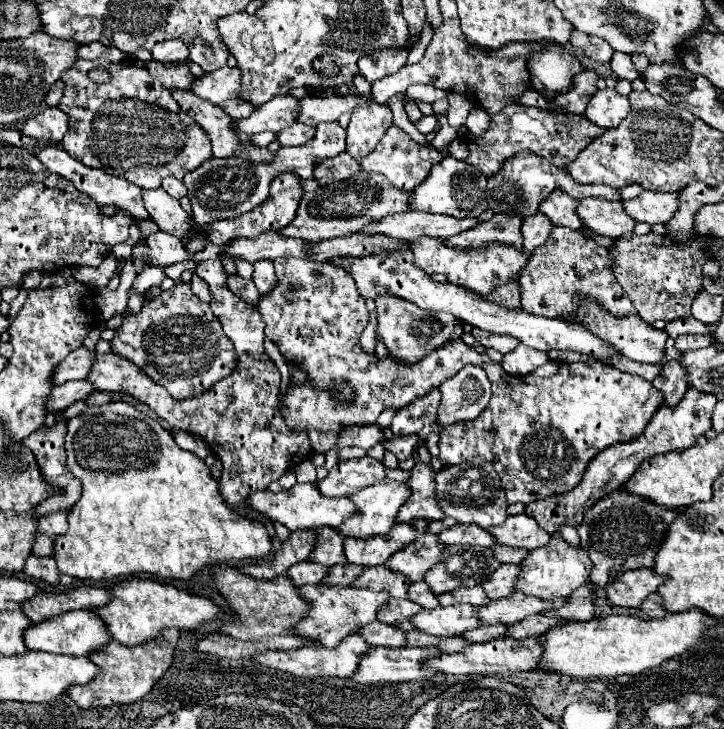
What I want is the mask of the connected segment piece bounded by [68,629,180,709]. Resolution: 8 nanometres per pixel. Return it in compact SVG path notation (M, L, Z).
M166 629L164 639L160 641L148 641L138 647L126 647L118 641L112 641L106 645L106 649L100 649L98 653L90 653L90 659L102 669L100 675L92 679L92 683L80 687L74 685L68 695L84 709L90 707L112 707L112 705L128 705L144 699L150 689L156 685L156 681L170 669L174 659L174 645L180 641L178 629Z

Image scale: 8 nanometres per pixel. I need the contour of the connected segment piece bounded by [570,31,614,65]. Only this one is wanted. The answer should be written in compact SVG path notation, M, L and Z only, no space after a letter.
M574 31L572 33L572 39L570 39L572 45L580 47L584 51L584 55L594 61L594 63L610 63L612 59L612 53L614 49L604 41L604 39L598 39L598 37L592 37L592 35L586 35L586 33L580 33L580 31Z

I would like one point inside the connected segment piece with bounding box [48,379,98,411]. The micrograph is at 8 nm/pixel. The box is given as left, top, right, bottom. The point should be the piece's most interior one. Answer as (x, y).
(63, 395)

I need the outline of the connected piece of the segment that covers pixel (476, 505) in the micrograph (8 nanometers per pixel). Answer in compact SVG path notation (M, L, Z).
M472 457L470 461L462 465L452 465L444 467L436 475L436 495L440 501L440 507L448 517L454 517L458 523L476 523L484 529L490 525L500 525L502 521L508 519L508 503L506 495L500 487L500 477L494 471L492 463L484 461L482 457Z

